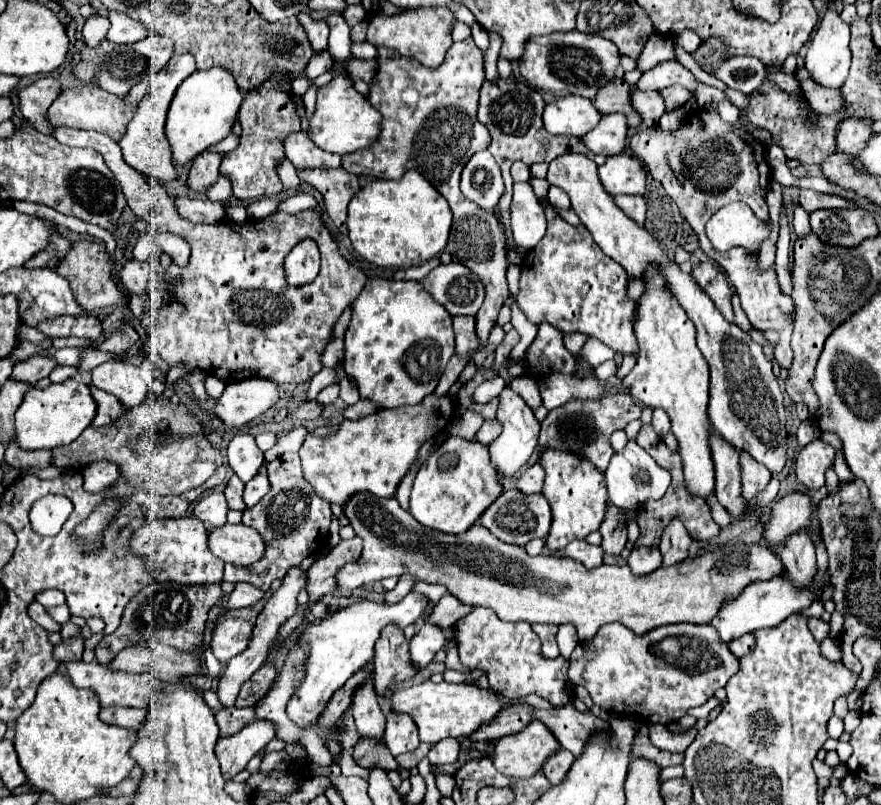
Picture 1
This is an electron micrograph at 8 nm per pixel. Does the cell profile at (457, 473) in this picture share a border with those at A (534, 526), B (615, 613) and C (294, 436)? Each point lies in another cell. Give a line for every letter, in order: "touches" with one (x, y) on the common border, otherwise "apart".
A: touches (491, 503)
B: touches (437, 529)
C: apart

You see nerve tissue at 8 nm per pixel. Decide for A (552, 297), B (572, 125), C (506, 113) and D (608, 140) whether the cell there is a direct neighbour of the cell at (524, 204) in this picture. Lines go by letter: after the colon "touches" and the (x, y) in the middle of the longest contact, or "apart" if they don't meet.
A: touches (545, 229)
B: apart
C: touches (510, 216)
D: apart

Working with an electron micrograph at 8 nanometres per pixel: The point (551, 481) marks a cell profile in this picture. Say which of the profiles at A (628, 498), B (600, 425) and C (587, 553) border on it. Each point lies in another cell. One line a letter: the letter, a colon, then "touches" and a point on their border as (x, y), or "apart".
A: touches (606, 487)
B: touches (574, 455)
C: touches (569, 543)

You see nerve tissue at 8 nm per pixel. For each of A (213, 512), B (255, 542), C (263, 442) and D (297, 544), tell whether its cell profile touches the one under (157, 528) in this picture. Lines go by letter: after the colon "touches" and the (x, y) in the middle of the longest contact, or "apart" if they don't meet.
A: touches (201, 521)
B: touches (212, 551)
C: apart
D: touches (223, 571)

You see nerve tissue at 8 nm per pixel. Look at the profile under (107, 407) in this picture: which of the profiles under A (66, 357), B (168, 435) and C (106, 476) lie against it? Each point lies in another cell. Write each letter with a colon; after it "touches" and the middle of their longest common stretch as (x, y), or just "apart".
A: apart
B: touches (108, 424)
C: apart

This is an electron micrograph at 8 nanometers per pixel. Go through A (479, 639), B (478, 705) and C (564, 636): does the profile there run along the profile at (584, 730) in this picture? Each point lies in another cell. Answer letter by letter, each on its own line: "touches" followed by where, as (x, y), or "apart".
A: touches (563, 705)
B: apart
C: apart

